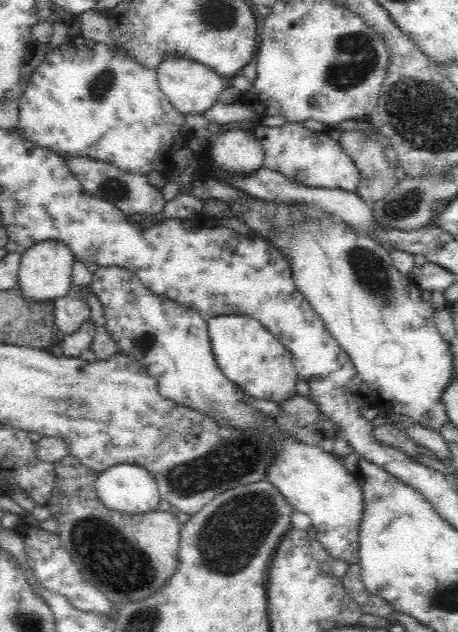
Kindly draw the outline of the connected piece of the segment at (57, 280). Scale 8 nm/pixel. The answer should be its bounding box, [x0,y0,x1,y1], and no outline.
[17,241,76,303]

